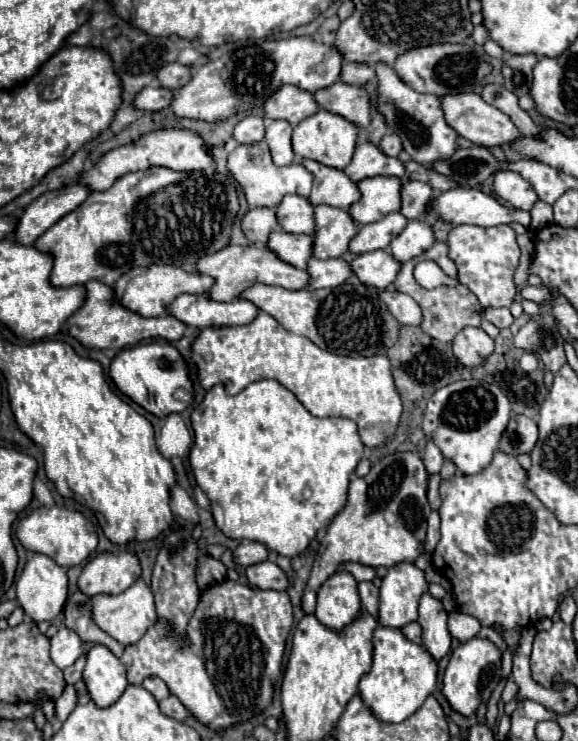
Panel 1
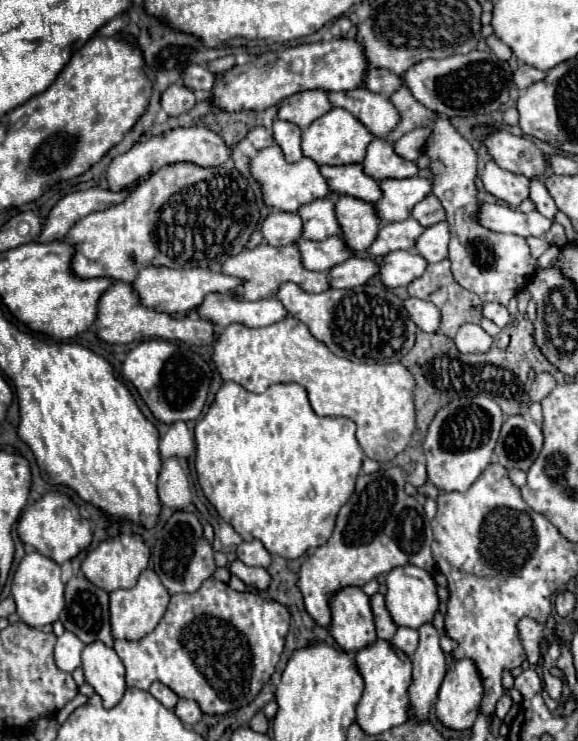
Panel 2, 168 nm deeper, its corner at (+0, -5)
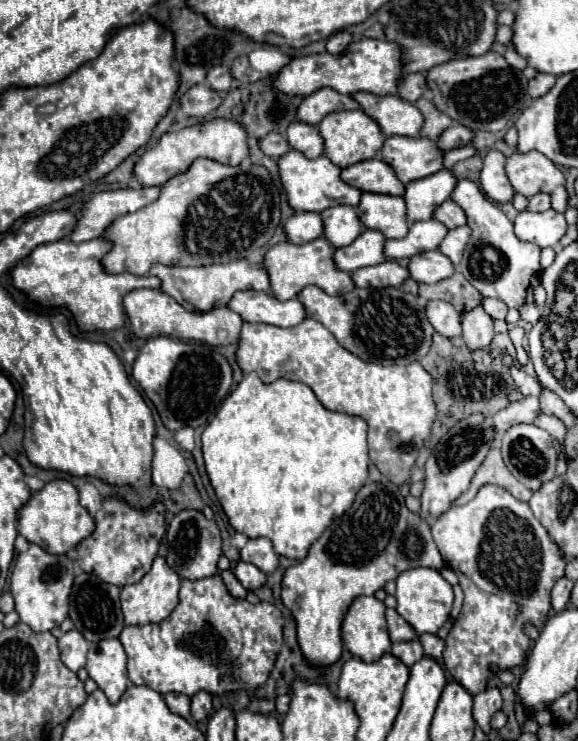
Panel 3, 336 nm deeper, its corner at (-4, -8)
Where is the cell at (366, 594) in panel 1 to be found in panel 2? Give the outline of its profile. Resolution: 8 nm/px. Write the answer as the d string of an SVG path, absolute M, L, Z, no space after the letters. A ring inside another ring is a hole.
M374 594L370 596L370 606L372 606L372 612L374 612L374 622L376 622L376 632L378 632L378 638L382 640L390 640L396 632L396 624L392 622L386 606L384 606L384 596L382 594Z

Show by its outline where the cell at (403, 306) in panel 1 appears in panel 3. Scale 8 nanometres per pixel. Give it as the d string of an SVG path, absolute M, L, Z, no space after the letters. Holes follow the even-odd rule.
M428 301L426 305L428 321L434 325L434 329L444 337L458 337L462 335L462 323L460 313L448 305L446 301Z

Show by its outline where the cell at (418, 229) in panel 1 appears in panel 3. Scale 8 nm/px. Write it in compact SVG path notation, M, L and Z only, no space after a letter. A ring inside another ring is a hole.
M468 225L456 227L456 229L448 231L448 235L444 237L444 241L442 241L442 245L440 245L440 251L442 251L446 257L450 257L454 265L458 265L470 235L472 235L472 229L468 229Z

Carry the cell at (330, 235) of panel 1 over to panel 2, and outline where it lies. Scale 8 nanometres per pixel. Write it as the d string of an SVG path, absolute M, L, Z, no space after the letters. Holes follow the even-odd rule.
M338 196L336 220L340 222L344 244L352 252L364 252L374 242L380 228L374 206L350 196Z

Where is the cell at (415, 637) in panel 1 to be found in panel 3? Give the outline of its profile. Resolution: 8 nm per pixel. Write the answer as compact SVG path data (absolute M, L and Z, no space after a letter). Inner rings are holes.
M406 641L406 643L394 643L392 651L394 657L398 657L400 661L404 661L404 665L412 667L416 661L420 661L420 657L424 655L420 641Z

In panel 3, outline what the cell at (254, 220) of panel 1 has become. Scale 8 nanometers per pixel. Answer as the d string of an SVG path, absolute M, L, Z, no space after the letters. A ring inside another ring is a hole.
M294 213L286 221L284 231L292 243L308 243L324 235L324 223L320 213Z

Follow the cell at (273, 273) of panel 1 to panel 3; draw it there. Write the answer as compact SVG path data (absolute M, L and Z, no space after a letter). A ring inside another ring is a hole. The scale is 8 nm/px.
M318 237L318 239L304 243L304 245L292 245L290 241L278 243L266 253L264 267L270 275L272 295L276 295L282 301L298 297L298 293L308 285L316 285L316 287L324 289L328 295L344 295L344 293L350 293L352 289L356 289L350 273L336 267L334 247L324 237Z

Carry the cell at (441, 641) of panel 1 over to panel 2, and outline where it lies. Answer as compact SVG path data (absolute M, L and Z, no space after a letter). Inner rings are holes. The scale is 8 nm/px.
M424 624L418 628L418 632L420 646L412 658L414 674L410 686L410 706L412 716L426 720L446 674L446 658L440 648L440 632L434 628L434 624Z

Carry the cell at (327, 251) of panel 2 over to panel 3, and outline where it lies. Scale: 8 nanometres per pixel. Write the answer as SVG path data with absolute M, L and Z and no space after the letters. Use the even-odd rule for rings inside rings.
M364 231L352 245L340 247L334 253L334 261L340 269L352 273L360 267L378 265L386 261L384 257L384 243L386 237L380 231Z

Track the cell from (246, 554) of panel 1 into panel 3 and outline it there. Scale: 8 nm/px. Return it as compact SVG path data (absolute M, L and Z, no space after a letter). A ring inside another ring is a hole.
M264 537L248 539L248 543L240 549L240 557L242 561L256 565L266 575L278 567L278 555L272 549L272 543Z

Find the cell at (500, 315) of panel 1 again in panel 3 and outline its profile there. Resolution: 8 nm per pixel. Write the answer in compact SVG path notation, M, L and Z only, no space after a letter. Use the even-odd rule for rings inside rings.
M484 299L482 301L486 313L492 317L492 319L504 319L506 313L508 313L508 307L504 305L504 301L500 299Z

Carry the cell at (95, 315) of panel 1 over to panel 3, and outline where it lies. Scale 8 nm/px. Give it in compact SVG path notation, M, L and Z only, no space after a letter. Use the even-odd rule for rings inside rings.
M136 289L124 297L124 309L128 315L130 329L136 337L158 337L168 335L182 341L206 341L208 345L230 345L238 343L242 319L228 307L214 307L206 313L188 311L176 303L170 295L160 289Z

